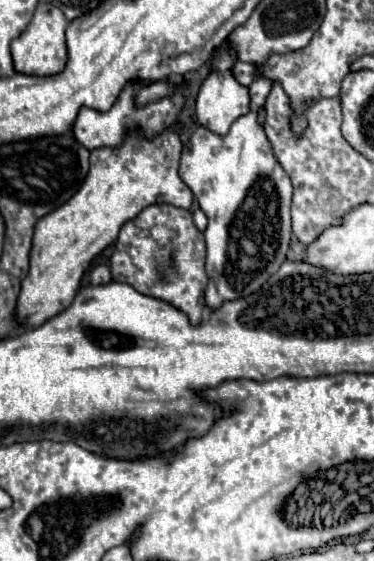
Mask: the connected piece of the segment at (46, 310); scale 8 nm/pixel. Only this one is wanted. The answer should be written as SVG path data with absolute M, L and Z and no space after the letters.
M168 126L152 140L140 130L130 130L120 146L96 148L90 154L90 172L80 190L66 204L38 220L30 252L30 274L22 280L18 296L18 322L24 326L28 322L30 326L40 326L66 310L80 288L90 262L106 246L116 242L120 228L136 218L146 206L192 206L194 194L178 176L180 152L180 134Z

